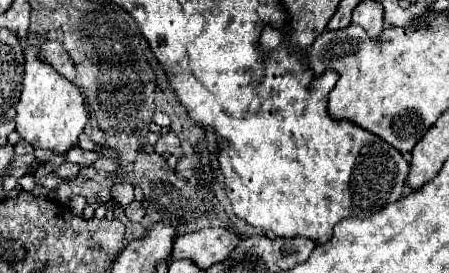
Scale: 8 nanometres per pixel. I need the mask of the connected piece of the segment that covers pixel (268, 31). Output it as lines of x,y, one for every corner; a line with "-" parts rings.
266,26
264,30
262,30
262,36
260,36
260,44
262,44
262,48
264,50
274,50
276,46
280,46
284,40
282,40
282,32
280,30
274,30
274,28
270,28
270,26

